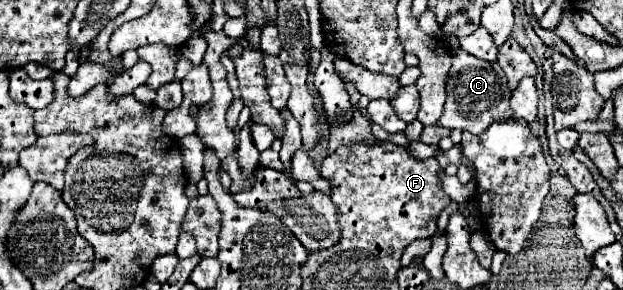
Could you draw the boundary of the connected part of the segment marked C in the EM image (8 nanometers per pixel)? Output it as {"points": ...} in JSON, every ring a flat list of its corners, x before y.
{"points":[[456,49,452,53,452,67,448,73,446,89,448,89,448,99,444,103,444,113,440,117,440,123,436,123,440,127,462,129,480,135,494,121,506,121,512,117,512,109,508,105,510,91,504,79,504,71,498,63,488,63,484,59,468,55,462,49]]}

